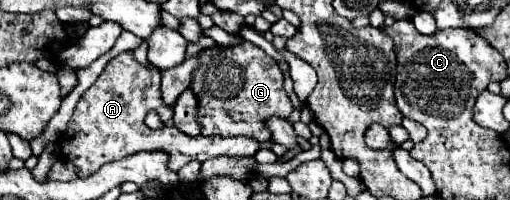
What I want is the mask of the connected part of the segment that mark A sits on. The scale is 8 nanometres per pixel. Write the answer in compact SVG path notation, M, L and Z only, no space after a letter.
M132 51L120 53L112 61L108 61L96 83L80 97L68 129L56 143L60 157L74 163L78 169L78 177L84 179L86 175L96 173L98 167L102 167L104 163L124 159L138 151L168 151L168 167L172 167L172 171L178 171L190 161L204 163L206 159L214 159L220 155L248 157L256 155L256 151L260 149L260 143L248 137L208 137L200 147L194 145L192 149L188 139L176 139L176 131L172 131L172 139L166 139L166 131L154 131L146 127L144 119L150 109L156 109L160 119L172 117L172 107L166 107L162 101L160 71L140 65L132 57Z

